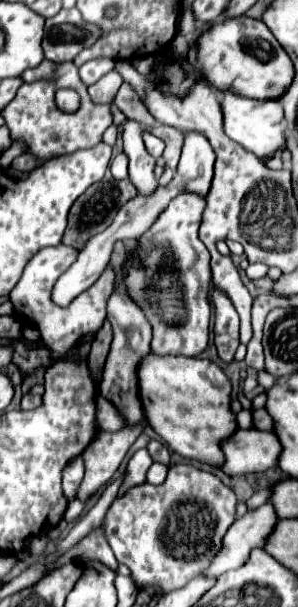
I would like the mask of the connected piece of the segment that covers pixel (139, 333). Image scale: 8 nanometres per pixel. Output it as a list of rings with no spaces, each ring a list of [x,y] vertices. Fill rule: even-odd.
[[[123,283],[119,285],[119,291],[113,293],[107,301],[107,321],[113,327],[113,341],[111,341],[111,349],[109,349],[109,355],[105,361],[105,371],[103,371],[103,381],[99,385],[99,393],[119,409],[119,413],[125,417],[127,425],[135,425],[135,423],[139,423],[139,419],[143,419],[143,407],[139,405],[135,367],[137,367],[139,359],[147,351],[151,351],[151,347],[149,347],[151,325],[145,319],[143,311],[127,297]]]

